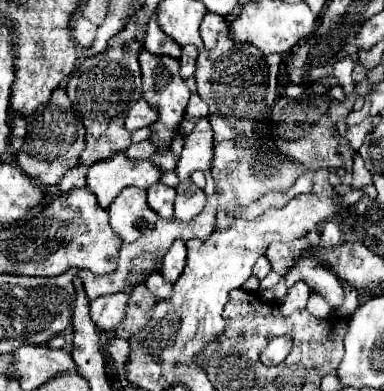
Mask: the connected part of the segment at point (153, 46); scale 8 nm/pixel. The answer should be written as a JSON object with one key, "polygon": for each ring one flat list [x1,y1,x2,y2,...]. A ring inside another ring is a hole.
{"polygon":[[152,17,150,23,148,23,148,31,146,31,146,37,144,37,144,49,154,53,154,55,168,55,168,57,174,57,174,59,180,59,180,53,182,53,180,45,164,35,156,17]]}

